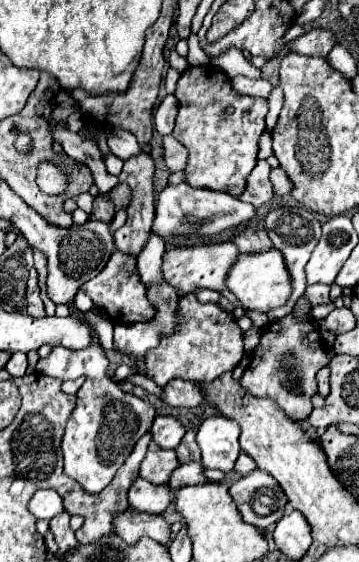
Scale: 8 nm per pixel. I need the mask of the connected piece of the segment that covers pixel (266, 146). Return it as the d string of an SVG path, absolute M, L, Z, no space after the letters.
M266 130L260 138L260 152L258 152L258 158L268 158L272 156L272 134Z

